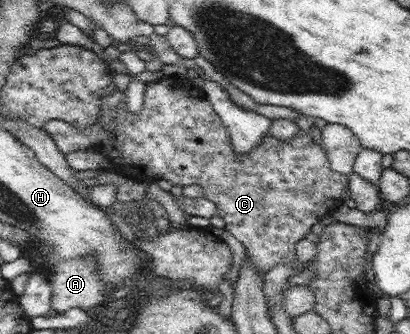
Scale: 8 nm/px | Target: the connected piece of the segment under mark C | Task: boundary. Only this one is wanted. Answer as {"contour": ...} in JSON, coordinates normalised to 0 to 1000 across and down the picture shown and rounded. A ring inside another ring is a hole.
{"contour":[[[376,228],[356,249],[349,323],[334,341],[315,335],[307,281],[285,266],[249,299],[234,368],[217,383],[180,383],[156,359],[129,356],[107,389],[156,461],[183,449],[246,455],[271,482],[273,506],[295,509],[329,539],[366,548],[383,533],[400,533],[420,554],[449,560],[483,551],[495,560],[498,590],[527,611],[529,644],[549,662],[549,686],[590,725],[602,772],[627,802],[627,814],[641,820],[685,787],[710,802],[732,799],[720,731],[744,713],[766,671],[837,611],[837,584],[849,569],[849,524],[817,515],[805,500],[795,449],[732,386],[710,425],[685,425],[651,404],[612,455],[578,461],[563,434],[556,392],[500,290],[495,260],[473,254],[461,234]]]}

